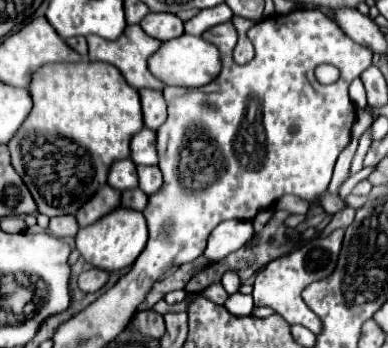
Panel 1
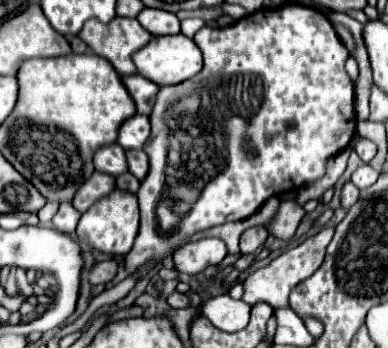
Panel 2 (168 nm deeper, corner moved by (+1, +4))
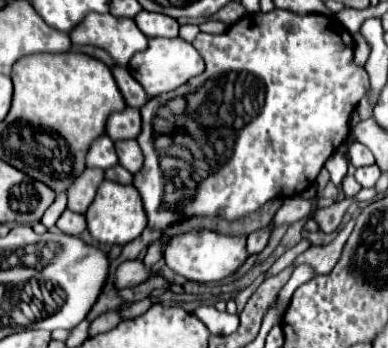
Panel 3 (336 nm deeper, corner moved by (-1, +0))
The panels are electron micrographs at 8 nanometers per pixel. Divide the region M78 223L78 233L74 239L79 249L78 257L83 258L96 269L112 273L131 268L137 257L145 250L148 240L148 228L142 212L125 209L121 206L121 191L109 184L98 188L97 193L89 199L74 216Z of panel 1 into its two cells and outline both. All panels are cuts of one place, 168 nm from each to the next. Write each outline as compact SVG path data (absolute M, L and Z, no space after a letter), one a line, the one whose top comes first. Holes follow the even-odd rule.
M106 184L98 188L97 193L77 211L74 217L78 227L83 229L93 225L105 215L111 214L119 206L121 206L121 191L117 191L117 189L113 189L109 184Z
M119 206L117 210L105 215L93 225L78 229L74 243L77 242L77 249L81 253L78 254L79 258L109 274L125 267L131 268L137 257L145 250L147 240L148 228L143 213Z

